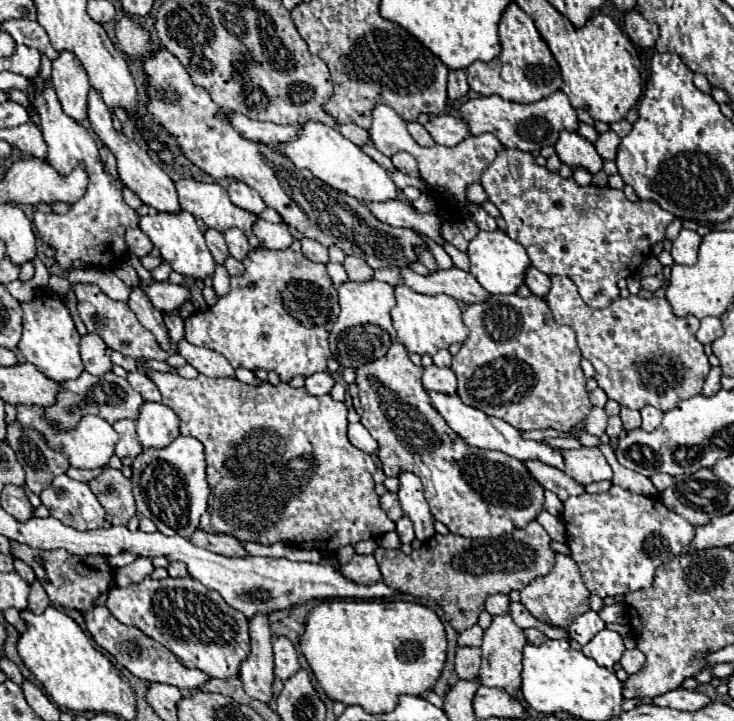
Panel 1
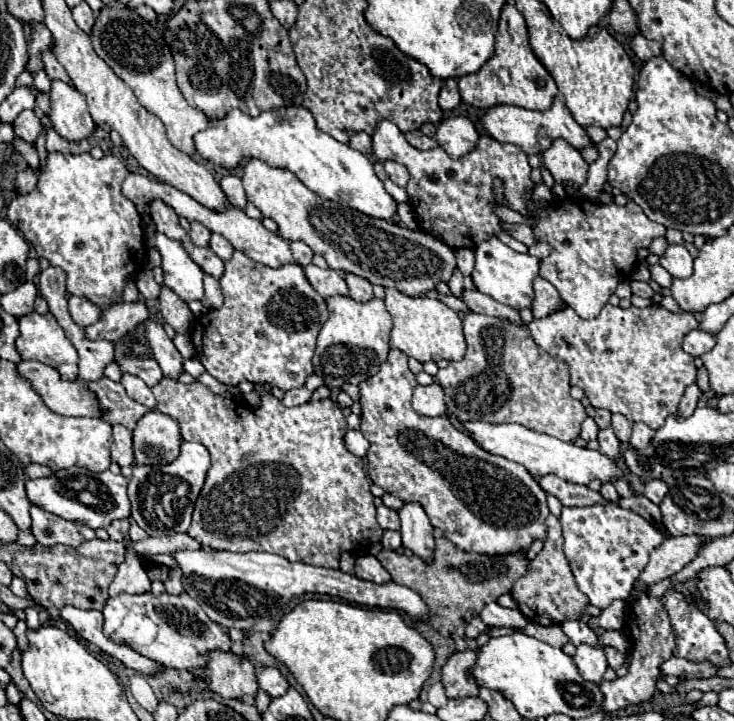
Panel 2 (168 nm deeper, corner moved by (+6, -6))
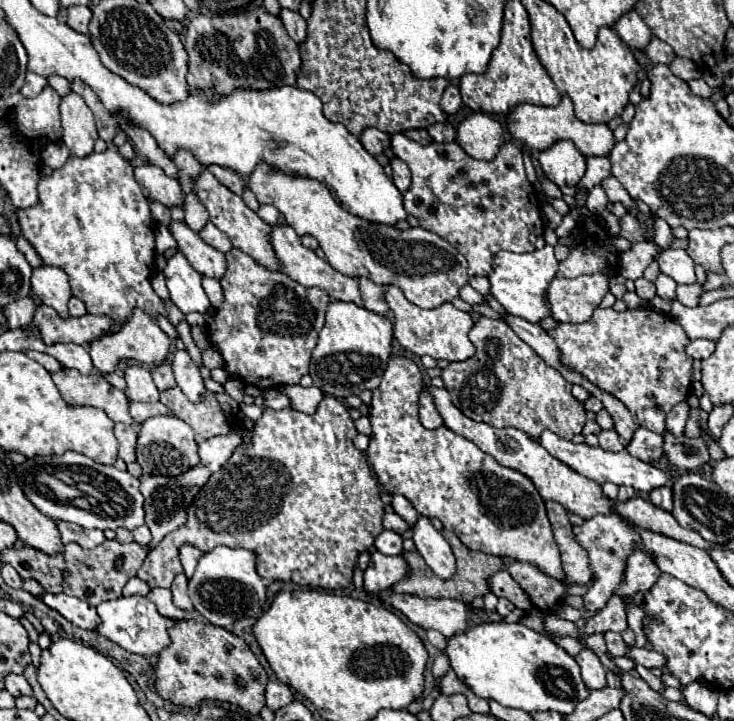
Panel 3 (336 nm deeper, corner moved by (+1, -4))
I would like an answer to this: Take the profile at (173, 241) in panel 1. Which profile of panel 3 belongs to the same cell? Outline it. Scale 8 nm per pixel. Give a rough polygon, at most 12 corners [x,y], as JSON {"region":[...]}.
{"region":[[179,251],[163,269],[171,301],[187,313],[211,303],[201,275]]}

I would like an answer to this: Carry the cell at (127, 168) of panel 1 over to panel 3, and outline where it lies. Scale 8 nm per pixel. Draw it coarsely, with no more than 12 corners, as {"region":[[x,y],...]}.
{"region":[[171,223],[179,251],[203,275],[221,279],[225,255],[185,223]]}

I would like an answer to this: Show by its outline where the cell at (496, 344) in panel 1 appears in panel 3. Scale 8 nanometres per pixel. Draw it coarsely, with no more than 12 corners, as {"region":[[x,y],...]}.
{"region":[[503,319],[441,375],[473,421],[563,439],[587,417],[571,383]]}

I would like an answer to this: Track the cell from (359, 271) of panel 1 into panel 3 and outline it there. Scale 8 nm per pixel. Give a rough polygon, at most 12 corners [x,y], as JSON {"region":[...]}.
{"region":[[359,277],[365,309],[389,315],[381,285]]}

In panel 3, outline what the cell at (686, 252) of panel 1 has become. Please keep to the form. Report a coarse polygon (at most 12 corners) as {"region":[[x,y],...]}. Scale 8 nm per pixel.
{"region":[[665,249],[659,269],[675,283],[695,283],[693,259]]}

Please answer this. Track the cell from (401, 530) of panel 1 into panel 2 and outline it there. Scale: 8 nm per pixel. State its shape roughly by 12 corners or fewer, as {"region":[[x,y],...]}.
{"region":[[384,531],[382,547],[400,549],[402,535],[400,531]]}

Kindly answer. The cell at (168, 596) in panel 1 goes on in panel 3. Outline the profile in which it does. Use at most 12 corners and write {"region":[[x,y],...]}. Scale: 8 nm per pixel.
{"region":[[141,595],[103,601],[97,633],[155,659],[173,619]]}

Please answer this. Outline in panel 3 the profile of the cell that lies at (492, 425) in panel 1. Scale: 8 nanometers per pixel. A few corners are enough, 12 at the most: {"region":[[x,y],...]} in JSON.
{"region":[[537,439],[573,471],[597,483],[649,493],[673,487],[675,477],[619,453],[561,439]]}

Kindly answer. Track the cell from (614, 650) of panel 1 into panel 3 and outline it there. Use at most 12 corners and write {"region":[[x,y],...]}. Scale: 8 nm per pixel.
{"region":[[583,649],[575,661],[587,689],[603,689],[605,667]]}

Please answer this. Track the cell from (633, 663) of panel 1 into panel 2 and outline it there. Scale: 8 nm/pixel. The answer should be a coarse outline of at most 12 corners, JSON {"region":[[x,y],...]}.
{"region":[[604,647],[608,665],[614,671],[624,665],[626,655]]}

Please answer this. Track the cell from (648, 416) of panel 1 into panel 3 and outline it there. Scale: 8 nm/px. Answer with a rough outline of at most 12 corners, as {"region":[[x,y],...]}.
{"region":[[639,427],[627,445],[631,457],[655,463],[663,435]]}

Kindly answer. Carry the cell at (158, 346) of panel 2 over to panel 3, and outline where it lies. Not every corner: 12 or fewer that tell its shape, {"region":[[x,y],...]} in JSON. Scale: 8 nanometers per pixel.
{"region":[[175,351],[171,367],[181,391],[201,403],[207,389],[187,351]]}

